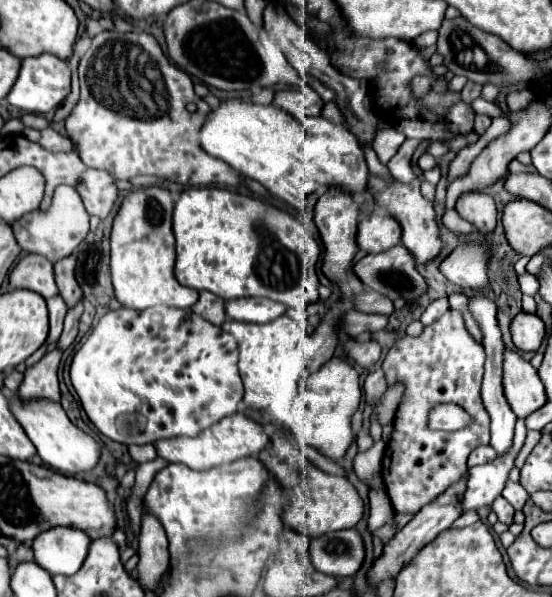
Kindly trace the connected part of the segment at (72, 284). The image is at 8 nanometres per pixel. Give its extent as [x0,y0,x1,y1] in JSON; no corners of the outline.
[54,253,82,307]

